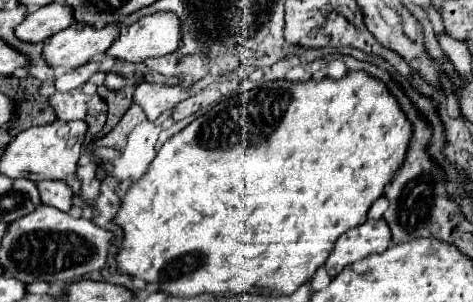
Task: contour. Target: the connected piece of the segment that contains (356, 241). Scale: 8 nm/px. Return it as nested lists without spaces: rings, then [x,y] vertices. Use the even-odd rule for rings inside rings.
[[[370,219],[360,227],[348,229],[342,237],[338,237],[334,251],[326,259],[324,267],[330,277],[342,273],[342,269],[354,261],[364,259],[370,253],[382,253],[392,243],[390,225],[384,219]]]

